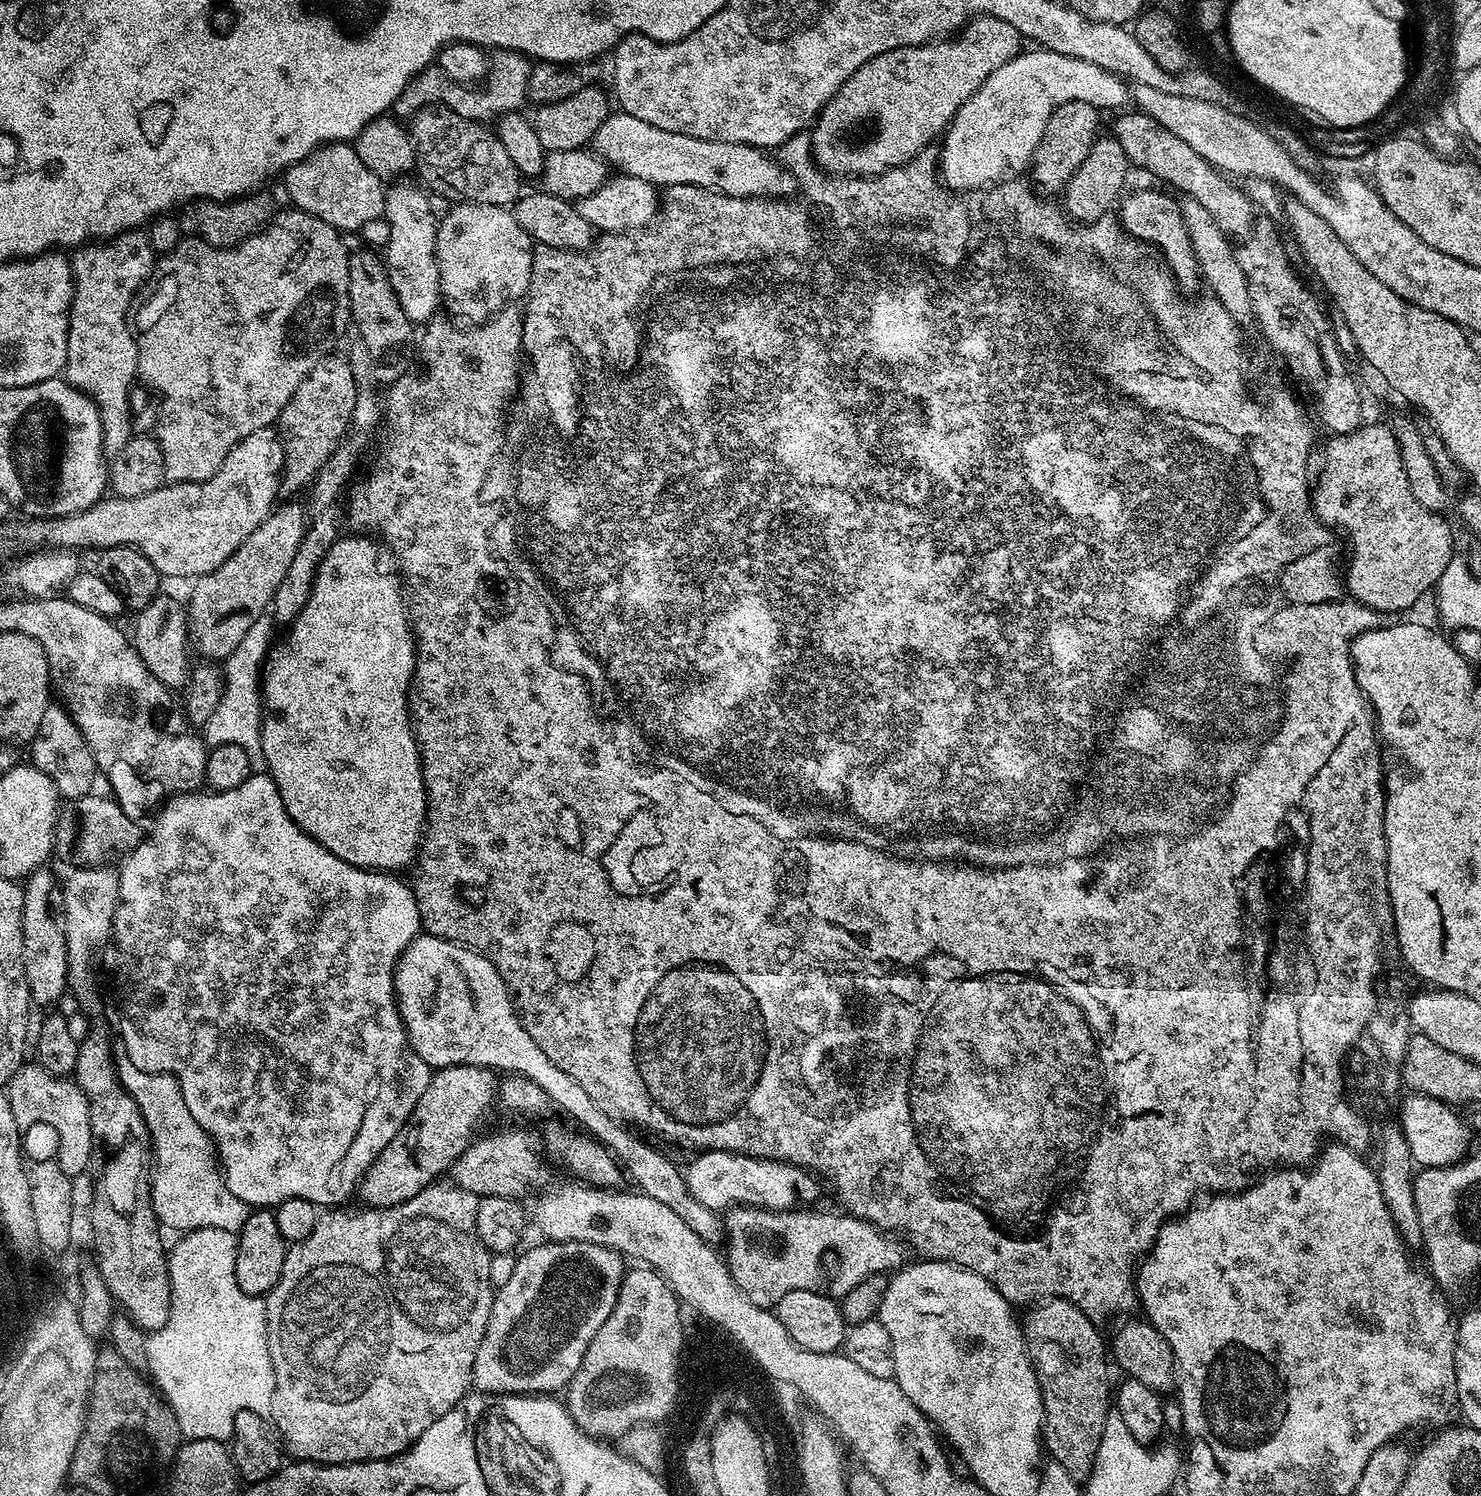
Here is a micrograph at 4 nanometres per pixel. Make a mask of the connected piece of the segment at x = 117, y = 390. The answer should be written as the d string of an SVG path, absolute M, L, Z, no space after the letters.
M144 230L122 232L107 242L85 243L70 256L74 287L62 376L96 403L102 418L104 451L108 454L120 452L134 435L128 395L138 376L138 350L136 336L128 329L128 307L136 291L149 283L157 259Z

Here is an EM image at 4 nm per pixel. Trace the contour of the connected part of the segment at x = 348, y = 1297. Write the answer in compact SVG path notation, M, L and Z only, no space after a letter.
M433 1182L433 1183L431 1183L431 1184L429 1184L429 1185L428 1185L428 1187L426 1187L426 1188L424 1188L424 1189L422 1189L422 1190L421 1190L421 1192L420 1192L420 1193L419 1193L419 1194L417 1194L417 1195L416 1195L416 1196L415 1196L415 1197L414 1197L414 1198L410 1198L410 1199L409 1199L409 1200L407 1200L407 1201L406 1201L406 1202L402 1202L402 1203L401 1203L401 1204L395 1204L395 1205L394 1205L394 1206L390 1206L390 1207L389 1207L389 1208L369 1208L369 1207L365 1207L365 1208L364 1208L364 1209L363 1209L363 1211L364 1211L364 1212L340 1212L340 1211L344 1211L344 1210L336 1210L336 1211L333 1211L333 1212L336 1212L336 1213L334 1213L334 1214L333 1214L333 1216L328 1216L328 1214L324 1214L324 1215L321 1215L321 1217L320 1217L320 1221L319 1221L319 1222L317 1222L317 1223L316 1223L316 1225L315 1225L315 1226L314 1226L314 1230L313 1230L313 1231L312 1231L312 1233L311 1233L311 1234L310 1234L310 1238L306 1238L306 1239L305 1239L305 1240L298 1240L298 1241L295 1241L295 1243L293 1243L293 1244L292 1244L292 1245L291 1245L291 1247L289 1247L289 1248L288 1248L288 1249L287 1249L287 1252L286 1252L286 1254L285 1254L285 1264L284 1264L284 1265L283 1265L283 1266L282 1266L282 1272L281 1272L281 1278L280 1278L280 1280L279 1280L279 1282L278 1282L278 1283L277 1283L277 1284L276 1284L276 1285L275 1285L275 1286L274 1286L274 1287L273 1287L273 1288L272 1288L272 1289L271 1289L271 1290L269 1290L269 1291L268 1291L268 1293L267 1293L267 1295L266 1295L266 1299L265 1299L265 1302L264 1302L264 1305L265 1305L265 1306L266 1306L266 1334L267 1334L267 1335L268 1335L268 1349L269 1349L269 1350L270 1350L270 1362L271 1362L271 1363L272 1363L272 1365L273 1365L273 1366L274 1366L274 1374L275 1374L275 1375L276 1375L276 1381L275 1381L275 1382L274 1382L274 1394L273 1394L273 1395L272 1395L272 1411L271 1411L271 1413L270 1413L270 1420L271 1420L271 1419L272 1419L272 1420L273 1420L273 1421L272 1421L272 1420L271 1420L271 1423L272 1423L272 1424L273 1424L273 1425L274 1425L274 1428L275 1428L275 1424L274 1424L274 1423L276 1423L276 1428L277 1428L277 1429L276 1429L276 1428L275 1428L275 1431L276 1431L276 1432L277 1432L277 1433L278 1433L278 1436L279 1436L279 1432L278 1432L278 1431L280 1431L280 1436L281 1436L281 1437L280 1437L280 1436L279 1436L279 1439L280 1439L280 1440L281 1440L281 1441L282 1441L282 1444L283 1444L283 1440L282 1440L282 1439L284 1439L284 1444L285 1444L285 1445L284 1445L284 1444L283 1444L283 1447L284 1447L284 1448L285 1448L285 1449L286 1449L286 1452L287 1452L287 1448L286 1448L286 1447L288 1447L288 1452L289 1452L289 1454L290 1454L290 1455L292 1455L292 1456L289 1456L289 1457L291 1457L291 1459L292 1459L292 1460L293 1460L293 1461L296 1461L296 1462L299 1462L299 1461L302 1461L302 1460L311 1460L311 1461L312 1461L312 1463L313 1463L313 1464L363 1464L363 1463L364 1463L364 1461L366 1461L366 1460L390 1460L390 1459L392 1459L392 1457L393 1457L393 1456L399 1456L399 1455L400 1455L400 1453L402 1453L402 1452L407 1452L407 1451L408 1451L408 1449L409 1449L409 1448L411 1448L411 1447L412 1447L412 1445L413 1445L413 1444L415 1444L415 1442L416 1442L416 1440L417 1440L417 1439L418 1439L418 1438L422 1438L422 1434L426 1434L426 1430L427 1430L427 1429L428 1429L428 1428L429 1428L429 1426L430 1426L430 1425L431 1425L431 1424L432 1424L432 1423L433 1423L433 1422L434 1422L434 1421L436 1421L436 1420L437 1420L437 1419L438 1419L438 1418L442 1418L442 1414L446 1414L446 1413L447 1413L447 1412L448 1412L448 1411L450 1411L450 1410L451 1410L451 1409L452 1409L452 1408L453 1408L453 1406L454 1406L454 1405L455 1405L455 1404L456 1404L456 1403L458 1403L458 1401L459 1401L459 1400L460 1400L460 1399L462 1399L462 1398L463 1398L463 1397L464 1397L464 1396L466 1396L466 1395L468 1395L468 1393L469 1393L469 1391L470 1391L470 1389L471 1389L471 1388L472 1388L472 1387L473 1387L473 1382L472 1382L472 1371L473 1371L473 1370L474 1370L474 1358L475 1358L475 1357L476 1357L476 1355L477 1355L477 1354L478 1354L478 1346L482 1346L482 1334L486 1334L486 1322L487 1322L487 1321L488 1321L488 1319L489 1319L489 1318L490 1318L490 1310L491 1310L491 1309L492 1309L492 1297L493 1297L493 1295L494 1295L494 1284L491 1284L491 1280L492 1280L492 1273L494 1273L494 1267L493 1267L493 1266L492 1266L492 1264L491 1264L491 1258L492 1258L492 1255L493 1255L493 1253L491 1253L491 1252L489 1252L489 1251L488 1251L488 1248L487 1248L487 1246L485 1246L485 1244L483 1244L483 1242L481 1242L481 1241L480 1241L480 1235L478 1235L478 1234L477 1234L477 1233L476 1233L476 1215L477 1215L477 1214L478 1214L478 1198L477 1198L477 1196L476 1196L476 1195L474 1195L474 1194L473 1194L473 1193L472 1193L472 1192L467 1192L467 1191L466 1191L466 1190L462 1190L462 1189L461 1189L461 1188L458 1188L458 1187L456 1187L456 1185L455 1185L455 1184L453 1184L453 1183L451 1183L451 1182L445 1182L445 1184L440 1184L440 1183L441 1183L441 1182Z

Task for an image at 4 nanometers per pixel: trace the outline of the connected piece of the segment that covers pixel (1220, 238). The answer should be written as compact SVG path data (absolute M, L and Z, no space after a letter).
M1185 197L1179 205L1180 213L1183 218L1183 225L1186 226L1186 232L1188 236L1190 236L1191 248L1194 250L1197 269L1199 270L1203 281L1205 278L1209 286L1207 289L1234 318L1241 318L1240 316L1244 314L1246 316L1251 311L1249 288L1246 286L1245 275L1242 274L1241 267L1238 266L1235 249L1233 248L1233 245L1230 246L1225 234L1221 230L1223 227L1219 224L1215 215L1206 210L1206 208L1197 200Z

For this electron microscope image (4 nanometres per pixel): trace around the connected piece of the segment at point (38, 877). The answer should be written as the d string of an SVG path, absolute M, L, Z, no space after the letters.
M41 866L28 873L22 884L22 966L28 983L31 1003L52 1004L68 988L68 955L66 938L59 919L52 917L52 891L57 891L58 880L52 877L48 866Z

